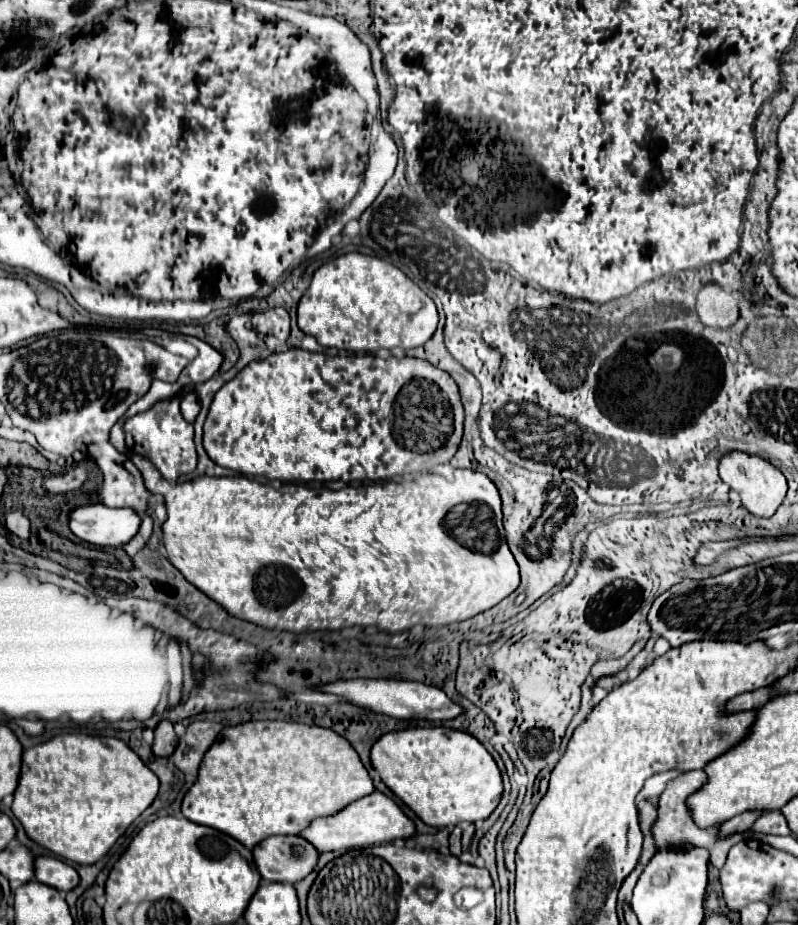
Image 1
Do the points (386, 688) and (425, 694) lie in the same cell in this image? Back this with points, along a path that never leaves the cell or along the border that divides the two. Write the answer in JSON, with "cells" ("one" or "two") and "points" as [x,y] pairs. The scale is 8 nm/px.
{"cells":"one","points":[[421,701]]}

